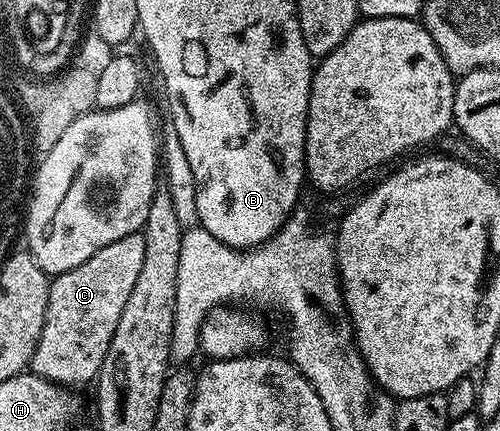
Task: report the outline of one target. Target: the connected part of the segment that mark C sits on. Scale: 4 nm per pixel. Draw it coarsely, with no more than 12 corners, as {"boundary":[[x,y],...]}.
{"boundary":[[137,231],[54,277],[30,371],[90,385],[137,283]]}

